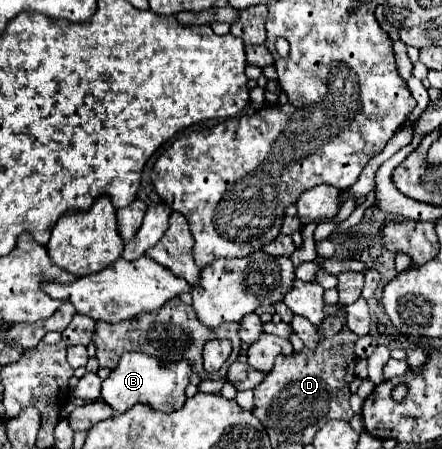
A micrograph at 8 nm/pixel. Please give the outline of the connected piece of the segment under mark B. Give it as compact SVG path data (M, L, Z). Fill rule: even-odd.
M140 351L122 355L118 367L102 383L102 399L118 413L128 411L136 403L154 405L154 409L180 409L186 403L186 387L190 385L192 367L188 361L162 361Z

